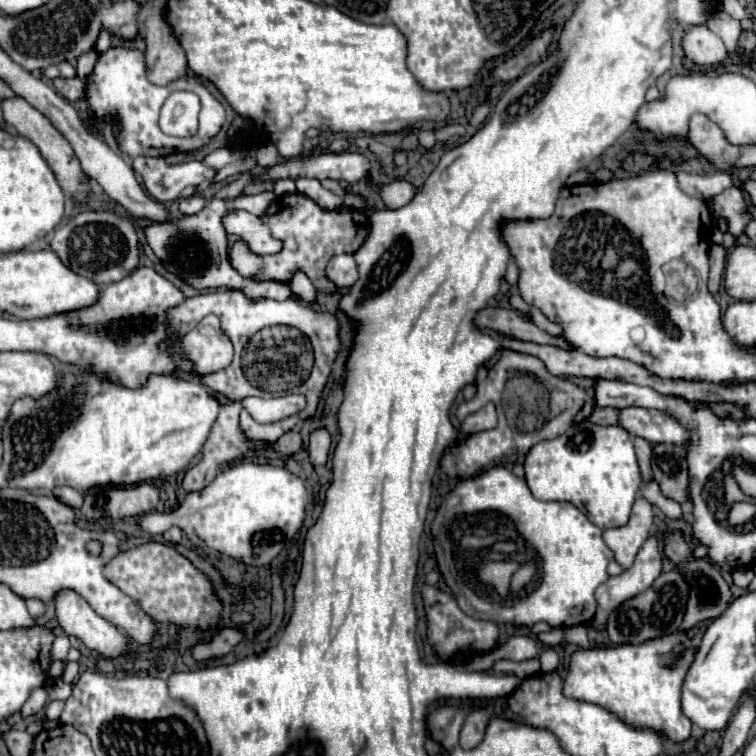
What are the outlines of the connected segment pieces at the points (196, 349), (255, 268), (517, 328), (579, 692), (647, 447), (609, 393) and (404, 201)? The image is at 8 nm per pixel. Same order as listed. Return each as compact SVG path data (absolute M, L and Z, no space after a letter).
M205 316L199 326L183 338L179 348L195 362L195 370L199 374L223 370L233 356L231 342L223 336L217 316Z
M287 194L277 198L263 214L271 234L283 240L283 250L275 256L259 256L247 248L245 242L235 242L231 248L231 266L245 278L253 280L277 280L289 282L291 276L301 270L309 276L315 288L323 292L335 292L335 284L327 280L325 266L335 254L353 254L365 242L369 234L369 218L359 210L323 210L313 200L301 194Z
M483 308L475 316L475 324L479 328L489 328L495 332L501 332L505 336L517 338L517 340L527 340L535 344L553 344L559 348L573 348L563 336L555 338L535 324L531 320L523 318L517 310L507 310L507 308Z
M673 632L639 646L629 644L613 650L575 652L563 694L573 700L597 704L633 728L649 728L663 734L669 742L683 742L691 736L691 720L681 712L681 682L693 654L691 640L683 632Z
M639 436L633 438L633 444L635 444L635 454L637 454L637 460L639 460L641 474L643 474L643 482L649 484L649 482L653 482L653 474L651 474L651 444L645 438L639 438Z
M595 380L595 404L599 408L613 406L613 408L629 408L629 406L643 406L643 408L671 408L679 420L687 420L691 412L687 412L687 400L677 396L663 396L647 386L637 386L619 380Z
M393 180L389 184L379 184L379 196L385 202L385 208L397 210L411 202L411 198L417 194L417 188L407 180Z

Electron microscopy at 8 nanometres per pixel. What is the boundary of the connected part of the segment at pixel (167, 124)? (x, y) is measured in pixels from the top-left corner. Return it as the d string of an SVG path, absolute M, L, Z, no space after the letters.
M171 92L161 108L159 126L169 136L189 136L197 132L199 98L193 92Z

